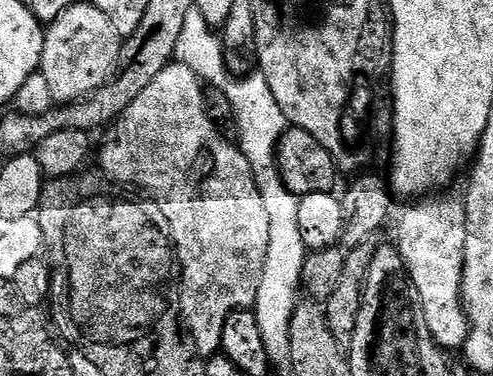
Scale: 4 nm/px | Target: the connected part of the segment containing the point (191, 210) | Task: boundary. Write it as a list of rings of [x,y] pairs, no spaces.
[[[172,63],[164,70],[163,74],[159,74],[159,78],[155,78],[155,82],[151,82],[151,86],[147,86],[147,90],[143,90],[143,94],[139,94],[139,98],[135,98],[135,102],[131,102],[131,106],[127,106],[127,110],[123,110],[123,114],[112,125],[111,131],[108,133],[109,141],[101,148],[101,168],[109,180],[118,184],[130,184],[130,189],[140,190],[142,193],[148,194],[159,206],[159,210],[163,210],[163,218],[167,218],[169,223],[169,232],[175,234],[177,244],[180,245],[179,253],[181,260],[185,265],[185,286],[187,315],[189,316],[189,324],[192,324],[195,337],[195,346],[198,347],[198,356],[202,358],[212,358],[221,352],[221,339],[223,338],[223,326],[227,322],[227,318],[236,312],[244,312],[252,309],[259,298],[259,282],[263,282],[263,266],[267,262],[267,246],[269,245],[269,223],[267,222],[267,210],[263,207],[263,198],[259,194],[259,186],[253,177],[251,166],[247,162],[247,158],[241,153],[240,147],[236,143],[233,144],[213,125],[213,120],[209,117],[209,108],[205,105],[205,92],[201,77],[195,74],[195,70],[191,70],[185,64]]]

